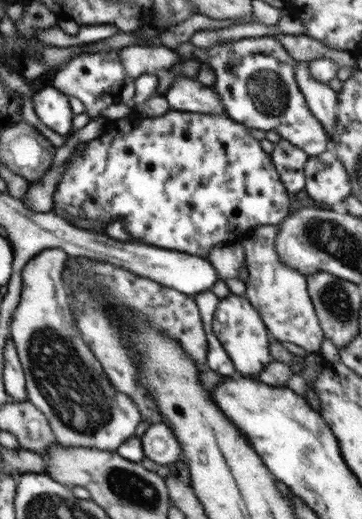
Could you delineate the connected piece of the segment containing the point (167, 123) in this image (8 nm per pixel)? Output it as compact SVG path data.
M167 111L164 115L161 115L160 117L141 117L141 122L132 122L131 124L127 123L125 120L119 121L112 121L109 120L107 124L104 126L104 129L101 130L101 135L93 140L89 140L85 142L84 148L81 151L80 154L76 153L77 148L75 148L75 156L73 156L73 160L71 162L67 163L65 162L65 170L62 173L61 180L59 181L59 185L57 185L57 189L55 193L53 194L53 212L57 214L57 216L61 216L61 218L64 218L63 215L67 214L67 216L73 218L87 218L87 220L99 220L101 222L107 223L113 223L113 222L120 222L127 231L127 234L130 234L135 242L158 246L162 249L167 250L178 250L182 253L197 255L198 257L207 257L209 256L209 251L215 246L219 246L221 244L233 244L240 242L247 234L249 234L249 231L252 230L252 228L263 226L263 225L279 225L280 222L287 217L290 214L289 206L289 196L288 196L288 190L285 188L285 185L283 182L281 182L279 174L277 173L277 170L275 169L275 166L273 165L273 160L270 157L269 154L265 153L263 151L263 148L261 147L261 144L259 140L253 138L253 136L250 135L249 128L241 123L235 122L233 119L224 116L217 116L216 114L201 114L199 112L189 112L189 111Z

